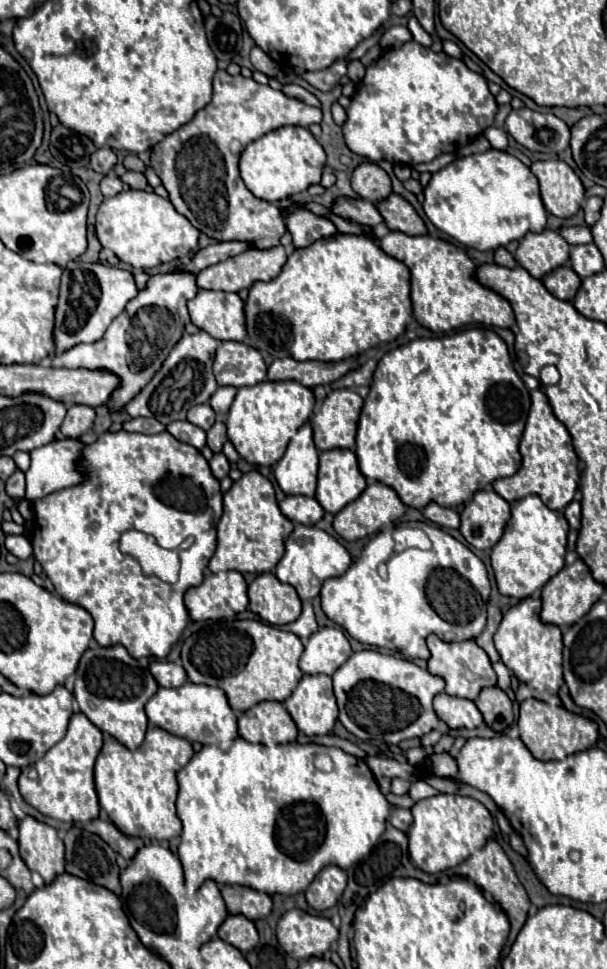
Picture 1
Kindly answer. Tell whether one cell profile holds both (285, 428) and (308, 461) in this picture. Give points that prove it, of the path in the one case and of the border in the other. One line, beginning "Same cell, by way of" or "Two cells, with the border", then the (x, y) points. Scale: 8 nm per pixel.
Two cells, with the border (272, 467), (284, 456), (290, 439), (298, 432), (298, 429), (304, 423), (310, 421)

